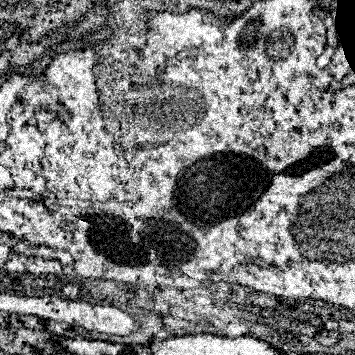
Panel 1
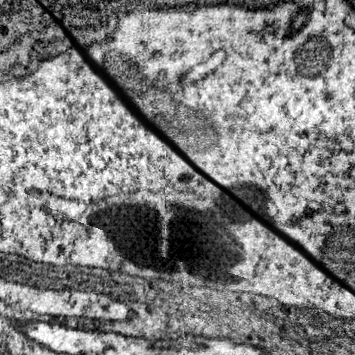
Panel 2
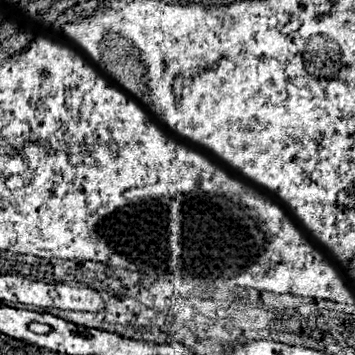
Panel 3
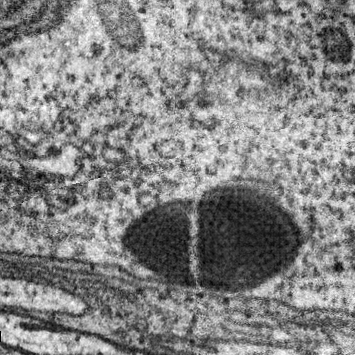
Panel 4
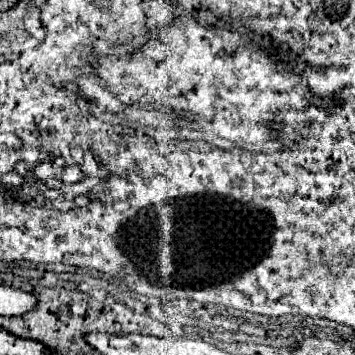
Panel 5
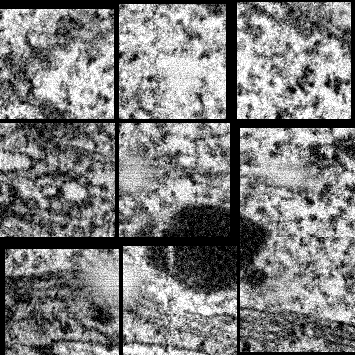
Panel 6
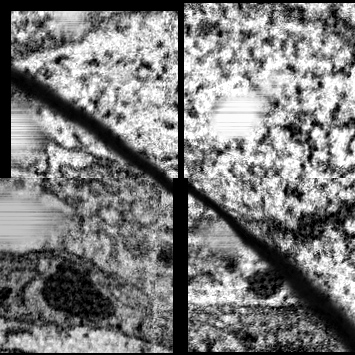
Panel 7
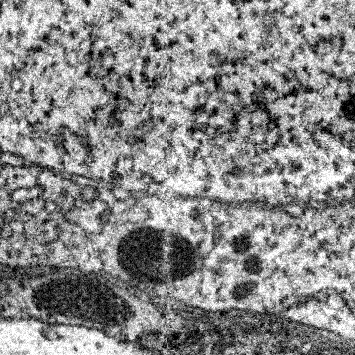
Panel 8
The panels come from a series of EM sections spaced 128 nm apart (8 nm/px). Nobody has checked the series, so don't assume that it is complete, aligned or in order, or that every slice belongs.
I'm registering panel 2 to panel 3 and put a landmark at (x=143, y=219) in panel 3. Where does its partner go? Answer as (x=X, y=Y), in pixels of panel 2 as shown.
(x=133, y=219)

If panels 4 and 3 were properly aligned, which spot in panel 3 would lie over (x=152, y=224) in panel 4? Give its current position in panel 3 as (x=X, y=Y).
(x=133, y=215)

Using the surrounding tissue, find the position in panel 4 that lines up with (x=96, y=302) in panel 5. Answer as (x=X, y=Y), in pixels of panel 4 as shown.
(x=125, y=299)

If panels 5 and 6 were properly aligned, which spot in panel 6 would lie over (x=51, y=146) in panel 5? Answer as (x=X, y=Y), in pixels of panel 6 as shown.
(x=47, y=150)

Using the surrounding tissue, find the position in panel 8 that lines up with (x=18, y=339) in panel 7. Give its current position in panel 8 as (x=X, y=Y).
(x=34, y=345)

